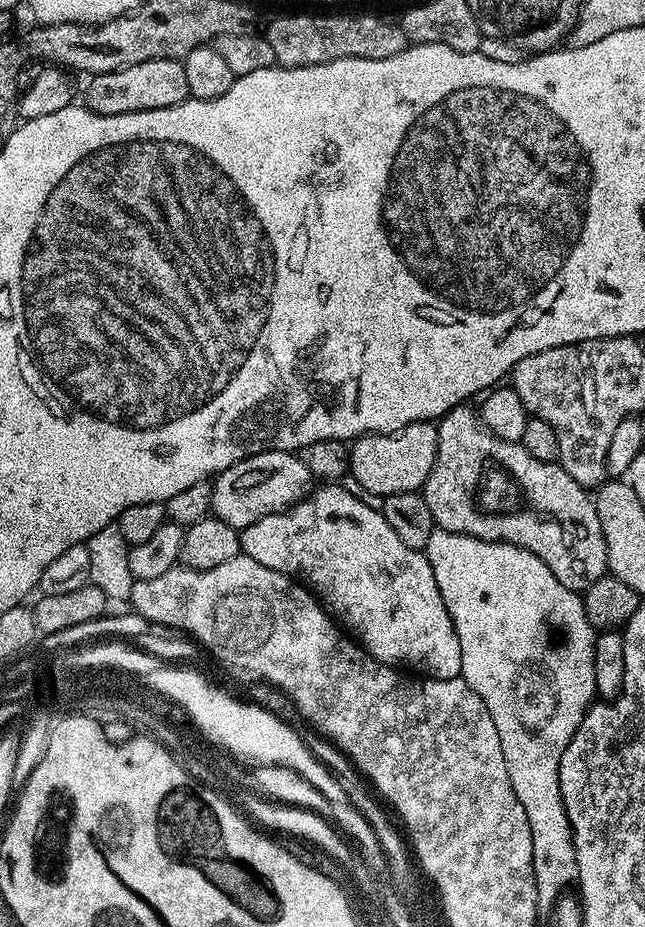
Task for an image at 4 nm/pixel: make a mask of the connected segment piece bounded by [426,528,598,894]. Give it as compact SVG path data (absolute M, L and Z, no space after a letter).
M437 528L430 534L426 555L462 646L460 675L470 690L486 702L486 710L490 710L490 718L494 718L498 738L502 741L502 755L506 757L506 770L510 770L510 786L514 786L514 794L518 794L518 802L522 802L522 810L526 810L526 818L530 818L536 890L541 894L563 893L567 889L564 887L571 880L573 883L578 873L559 770L562 754L566 754L566 746L570 746L570 738L574 738L585 714L597 699L594 682L597 629L586 618L581 593L562 586L542 558L517 544L483 540Z

